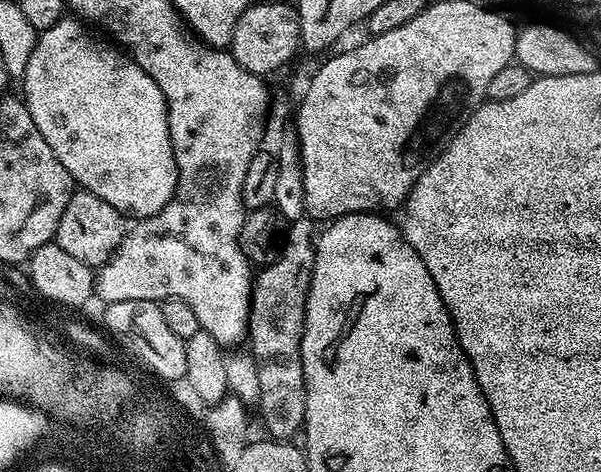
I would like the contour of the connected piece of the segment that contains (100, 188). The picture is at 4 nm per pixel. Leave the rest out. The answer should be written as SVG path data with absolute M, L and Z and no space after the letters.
M66 17L38 34L23 76L23 98L31 113L31 121L35 121L35 129L43 133L43 141L51 145L51 153L63 161L63 169L67 169L80 190L90 191L95 197L107 201L107 205L121 212L122 216L154 215L171 201L177 188L177 166L169 136L165 98L159 85L151 81L151 77L147 77L147 73L143 73L141 66L124 50L108 42L100 43L95 36L85 32L85 27L82 20Z

